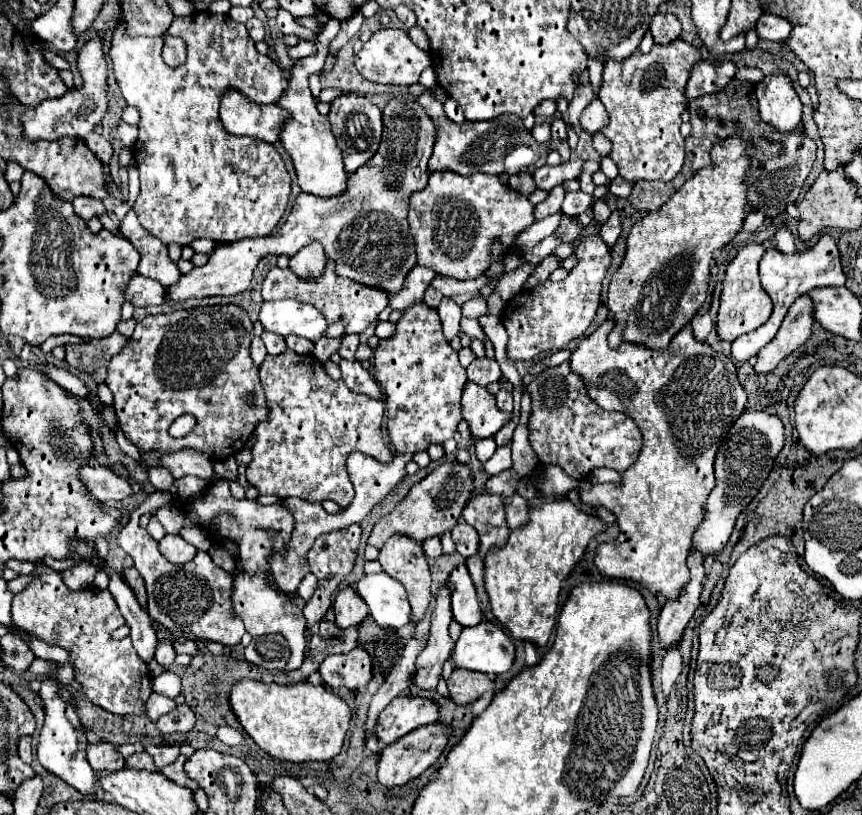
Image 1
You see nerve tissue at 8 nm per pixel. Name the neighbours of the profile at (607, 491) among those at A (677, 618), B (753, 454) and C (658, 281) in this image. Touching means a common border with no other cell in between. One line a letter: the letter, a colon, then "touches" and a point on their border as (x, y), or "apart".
A: touches (686, 583)
B: touches (714, 477)
C: touches (639, 344)

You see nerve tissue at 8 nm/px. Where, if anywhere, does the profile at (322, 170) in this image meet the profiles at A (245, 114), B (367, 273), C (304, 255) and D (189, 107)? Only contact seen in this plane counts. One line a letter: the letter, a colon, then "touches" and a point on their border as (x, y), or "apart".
A: touches (284, 119)
B: touches (332, 195)
C: apart
D: touches (283, 90)

